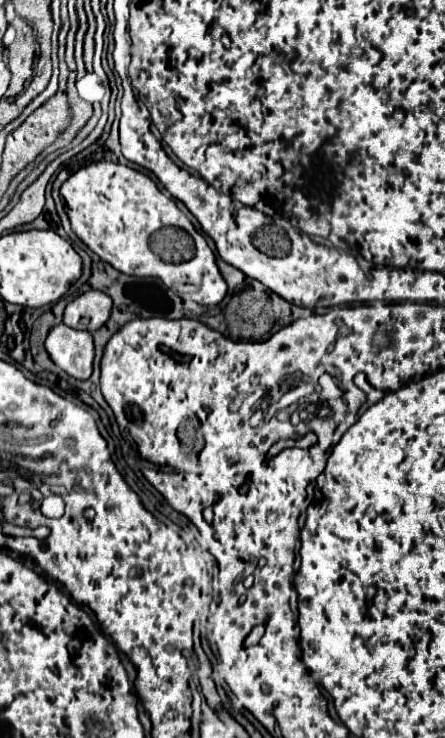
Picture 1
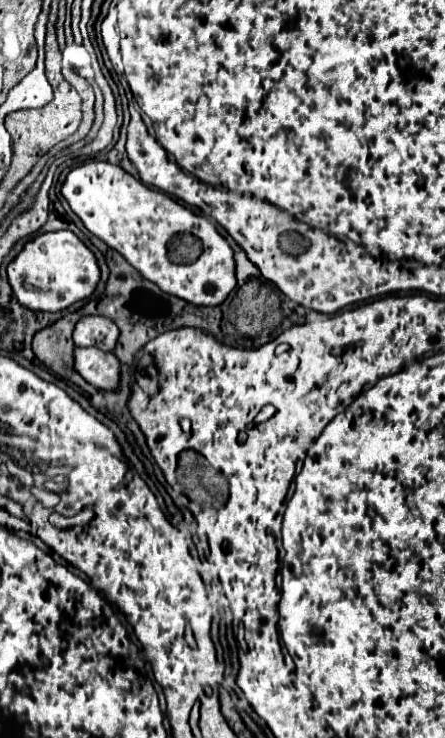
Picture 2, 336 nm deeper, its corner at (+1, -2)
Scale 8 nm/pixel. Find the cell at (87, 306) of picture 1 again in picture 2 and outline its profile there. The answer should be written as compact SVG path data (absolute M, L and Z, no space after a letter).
M99 315L81 317L73 331L73 341L77 347L99 347L103 351L113 351L117 337L117 325L109 317Z

